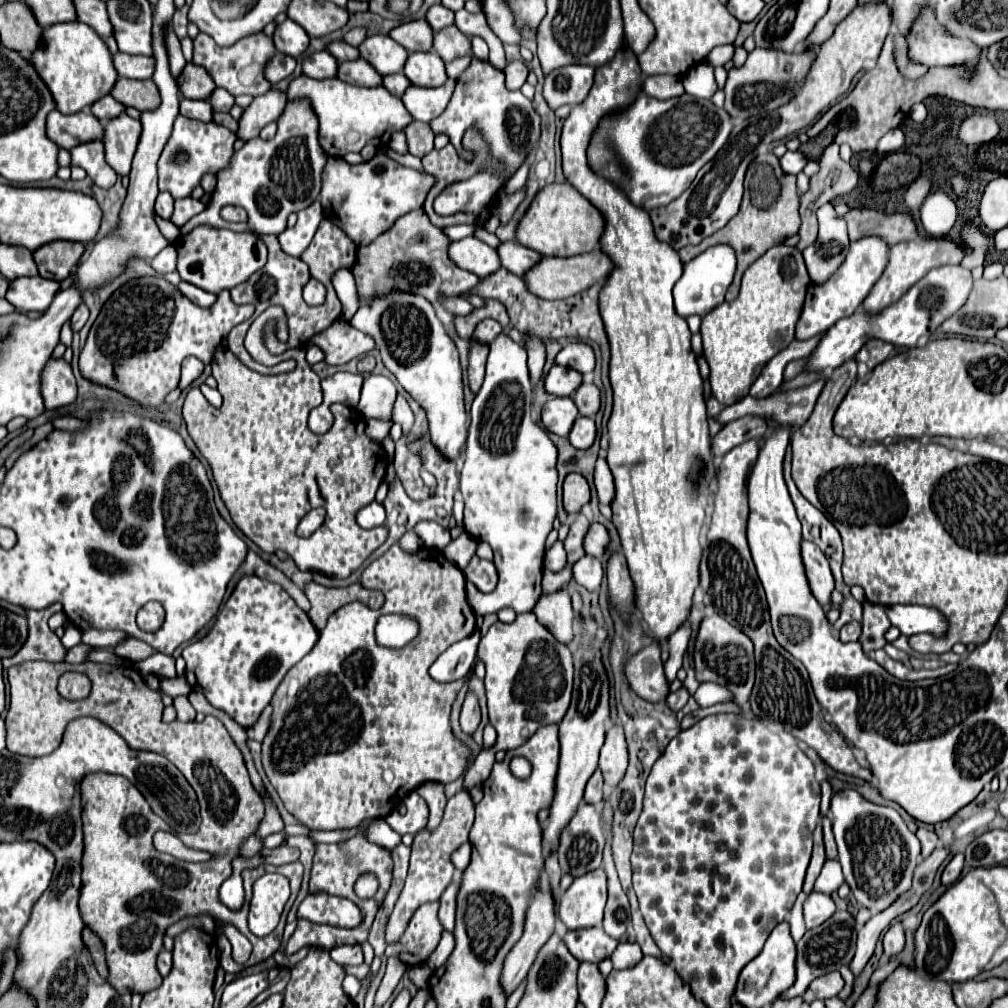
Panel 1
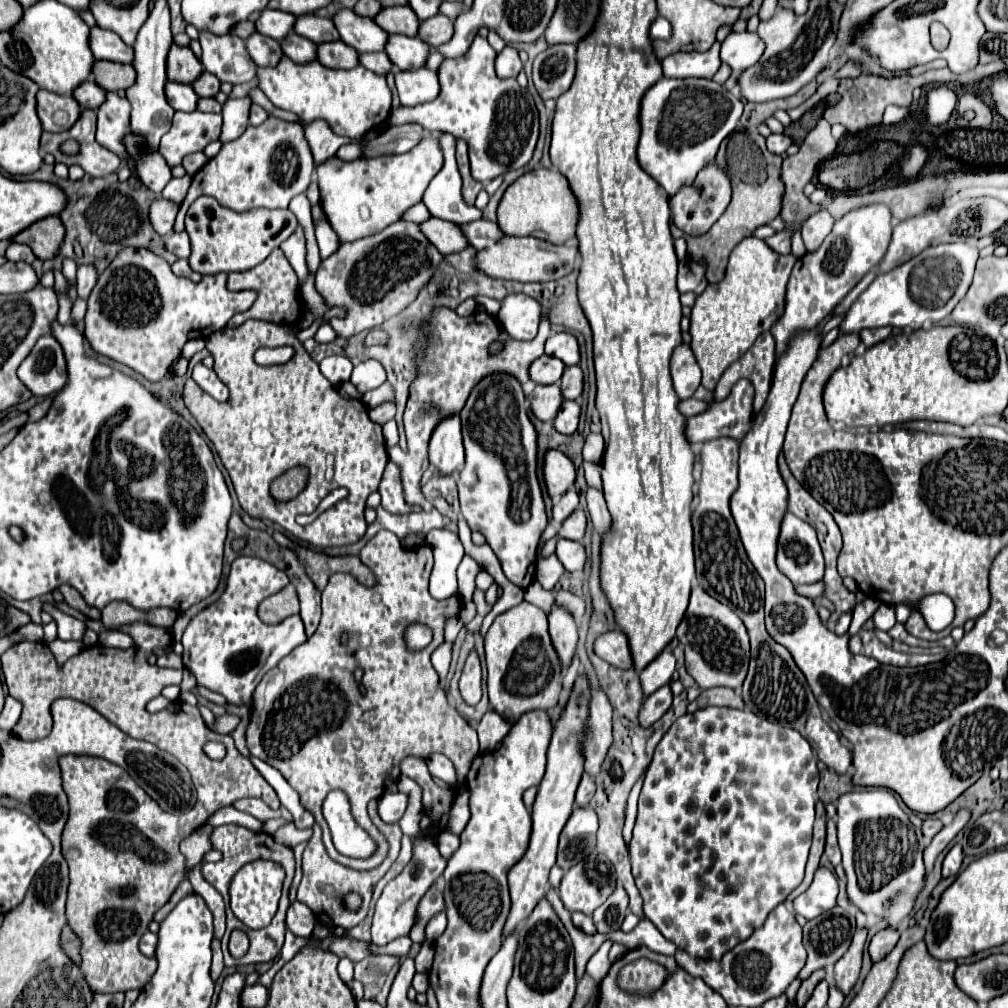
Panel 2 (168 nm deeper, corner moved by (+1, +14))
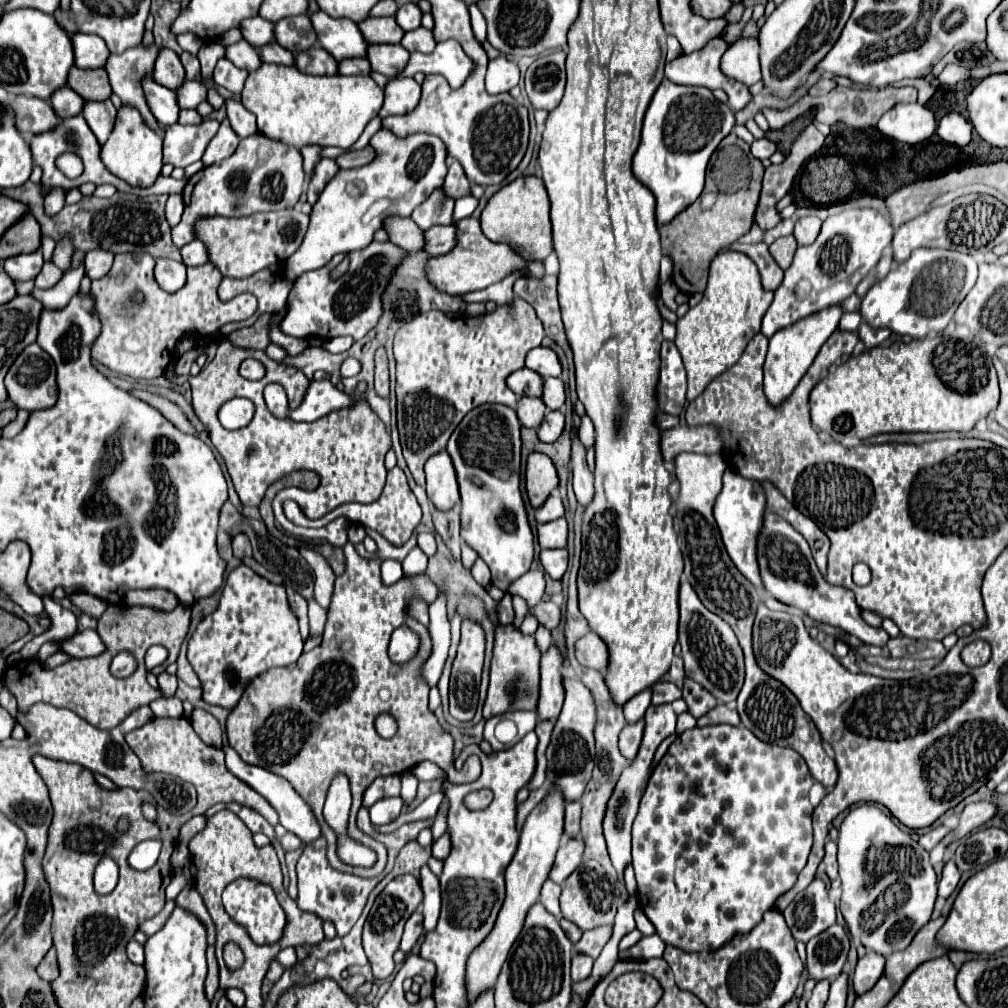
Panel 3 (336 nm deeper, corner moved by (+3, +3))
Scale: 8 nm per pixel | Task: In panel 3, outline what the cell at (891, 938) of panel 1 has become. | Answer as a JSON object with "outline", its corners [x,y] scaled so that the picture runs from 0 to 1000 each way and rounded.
{"outline":[[[861,943],[851,953],[849,963],[847,963],[847,981],[849,981],[851,987],[861,983],[865,977],[869,977],[869,973],[877,965],[877,957],[879,957],[879,949],[877,947],[869,947],[867,943]]]}

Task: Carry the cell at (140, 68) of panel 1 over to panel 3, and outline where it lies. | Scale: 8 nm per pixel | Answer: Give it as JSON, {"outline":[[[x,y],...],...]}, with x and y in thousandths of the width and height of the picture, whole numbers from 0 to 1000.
{"outline":[[[87,33],[71,35],[73,45],[73,64],[79,68],[99,68],[109,57],[103,39]]]}

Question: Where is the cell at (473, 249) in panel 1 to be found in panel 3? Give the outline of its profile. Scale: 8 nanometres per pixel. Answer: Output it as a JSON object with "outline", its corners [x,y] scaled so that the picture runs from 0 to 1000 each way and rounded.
{"outline":[[[389,215],[381,219],[381,227],[387,231],[387,239],[403,249],[419,249],[421,247],[421,229],[409,221],[409,217]]]}

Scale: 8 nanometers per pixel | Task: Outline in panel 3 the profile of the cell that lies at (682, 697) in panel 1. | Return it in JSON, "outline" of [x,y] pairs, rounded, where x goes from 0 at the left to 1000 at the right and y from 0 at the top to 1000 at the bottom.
{"outline":[[[639,713],[621,719],[615,727],[615,747],[623,753],[629,753],[631,745],[635,743],[637,731],[639,731]]]}

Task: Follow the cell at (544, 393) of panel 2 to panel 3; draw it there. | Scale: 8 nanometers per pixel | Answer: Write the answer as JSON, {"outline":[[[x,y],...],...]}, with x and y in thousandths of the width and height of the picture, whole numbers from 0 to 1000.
{"outline":[[[518,394],[514,398],[514,416],[518,424],[528,424],[534,426],[536,420],[540,418],[540,412],[544,410],[544,406],[540,404],[540,398],[534,394]]]}

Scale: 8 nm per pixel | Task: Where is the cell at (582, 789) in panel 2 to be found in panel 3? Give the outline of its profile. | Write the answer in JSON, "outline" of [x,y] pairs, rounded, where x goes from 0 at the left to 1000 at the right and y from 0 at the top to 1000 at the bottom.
{"outline":[[[575,795],[562,797],[562,816],[560,816],[562,828],[571,830],[575,826]]]}

